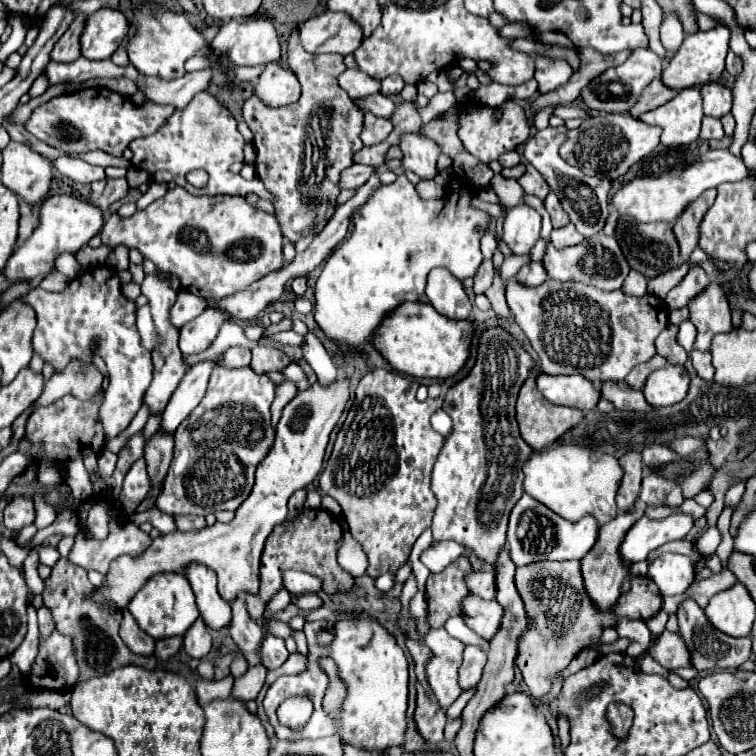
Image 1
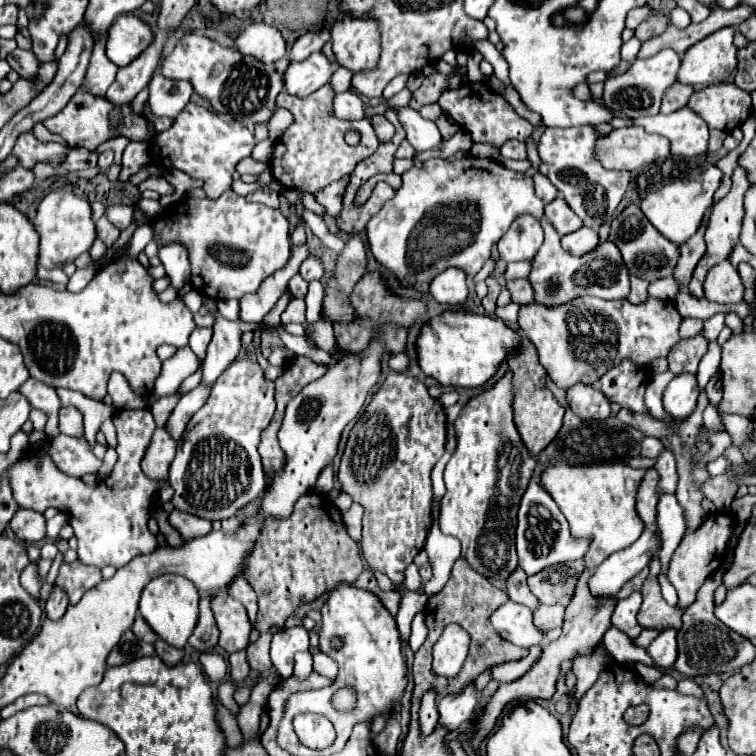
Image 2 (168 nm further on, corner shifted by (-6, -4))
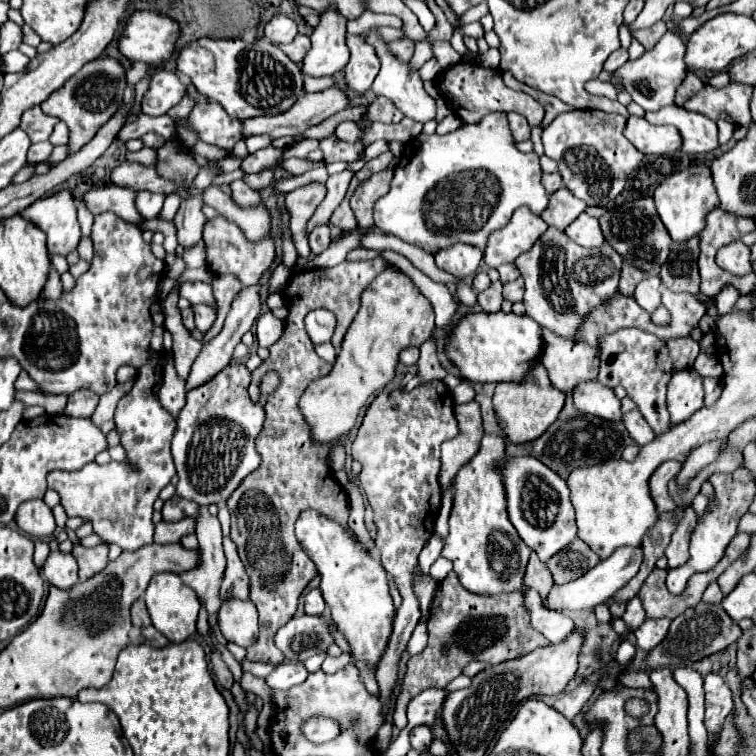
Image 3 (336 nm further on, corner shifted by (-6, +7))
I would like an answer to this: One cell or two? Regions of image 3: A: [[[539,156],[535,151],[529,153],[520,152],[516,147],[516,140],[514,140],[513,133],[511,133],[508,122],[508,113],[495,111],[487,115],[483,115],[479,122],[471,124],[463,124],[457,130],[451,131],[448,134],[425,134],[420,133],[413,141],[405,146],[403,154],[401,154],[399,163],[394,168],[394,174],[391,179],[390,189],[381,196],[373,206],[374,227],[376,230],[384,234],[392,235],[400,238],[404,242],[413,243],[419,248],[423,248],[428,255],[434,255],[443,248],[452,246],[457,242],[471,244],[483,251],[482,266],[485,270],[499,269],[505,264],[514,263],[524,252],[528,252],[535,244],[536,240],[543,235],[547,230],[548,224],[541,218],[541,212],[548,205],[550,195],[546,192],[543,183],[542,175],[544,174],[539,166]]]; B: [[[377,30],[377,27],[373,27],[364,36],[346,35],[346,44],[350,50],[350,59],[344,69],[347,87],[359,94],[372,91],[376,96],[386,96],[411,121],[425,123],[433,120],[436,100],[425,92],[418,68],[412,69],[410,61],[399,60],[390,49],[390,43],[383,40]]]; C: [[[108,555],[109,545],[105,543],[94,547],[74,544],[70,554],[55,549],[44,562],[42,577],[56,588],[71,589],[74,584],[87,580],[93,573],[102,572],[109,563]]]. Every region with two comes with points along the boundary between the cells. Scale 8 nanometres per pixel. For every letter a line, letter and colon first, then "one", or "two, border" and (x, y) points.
A: two, border (539, 215), (527, 206), (521, 205), (517, 207), (507, 222), (487, 237), (483, 250)
B: two, border (364, 36), (364, 40), (375, 53), (379, 63), (379, 69), (371, 84), (372, 90)
C: two, border (72, 552), (78, 566), (77, 576), (79, 580)

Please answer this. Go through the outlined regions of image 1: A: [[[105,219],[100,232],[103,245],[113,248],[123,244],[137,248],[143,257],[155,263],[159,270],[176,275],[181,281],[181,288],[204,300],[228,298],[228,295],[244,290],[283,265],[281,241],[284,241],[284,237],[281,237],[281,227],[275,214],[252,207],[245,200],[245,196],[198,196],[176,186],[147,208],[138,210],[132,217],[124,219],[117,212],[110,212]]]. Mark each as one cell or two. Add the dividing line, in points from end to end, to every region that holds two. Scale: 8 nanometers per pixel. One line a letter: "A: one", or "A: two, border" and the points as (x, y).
A: one

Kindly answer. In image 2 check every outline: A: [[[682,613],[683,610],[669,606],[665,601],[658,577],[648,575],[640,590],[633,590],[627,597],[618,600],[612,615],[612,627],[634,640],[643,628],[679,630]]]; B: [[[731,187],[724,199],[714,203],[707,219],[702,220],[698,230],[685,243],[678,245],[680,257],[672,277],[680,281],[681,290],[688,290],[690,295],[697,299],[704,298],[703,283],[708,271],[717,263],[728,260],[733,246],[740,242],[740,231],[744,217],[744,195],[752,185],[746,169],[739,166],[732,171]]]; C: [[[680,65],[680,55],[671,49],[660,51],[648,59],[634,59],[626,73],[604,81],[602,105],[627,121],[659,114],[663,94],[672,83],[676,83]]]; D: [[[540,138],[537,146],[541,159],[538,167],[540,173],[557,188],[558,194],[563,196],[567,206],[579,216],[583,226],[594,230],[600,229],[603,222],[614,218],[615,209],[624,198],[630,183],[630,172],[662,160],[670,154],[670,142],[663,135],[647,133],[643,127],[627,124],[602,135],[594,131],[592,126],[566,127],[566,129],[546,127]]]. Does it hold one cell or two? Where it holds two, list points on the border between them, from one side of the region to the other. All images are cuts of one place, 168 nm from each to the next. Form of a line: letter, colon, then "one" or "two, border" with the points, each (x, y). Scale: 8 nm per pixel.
A: two, border (640, 590), (641, 603), (635, 617), (642, 628)
B: two, border (706, 219), (703, 236), (705, 252), (694, 267), (690, 280), (685, 287), (686, 289)
C: one
D: two, border (600, 134), (595, 140), (593, 158), (604, 169), (627, 170), (629, 172)

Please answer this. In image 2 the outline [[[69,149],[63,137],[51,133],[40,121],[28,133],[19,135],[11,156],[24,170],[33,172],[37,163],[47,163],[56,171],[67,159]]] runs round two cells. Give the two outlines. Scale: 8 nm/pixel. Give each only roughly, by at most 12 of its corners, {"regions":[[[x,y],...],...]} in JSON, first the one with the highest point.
{"regions":[[[42,121],[36,123],[32,133],[43,143],[57,142],[67,145],[63,137],[51,133]],[[32,131],[19,135],[11,150],[18,166],[33,172],[37,163],[54,171],[67,145],[41,142]]]}

